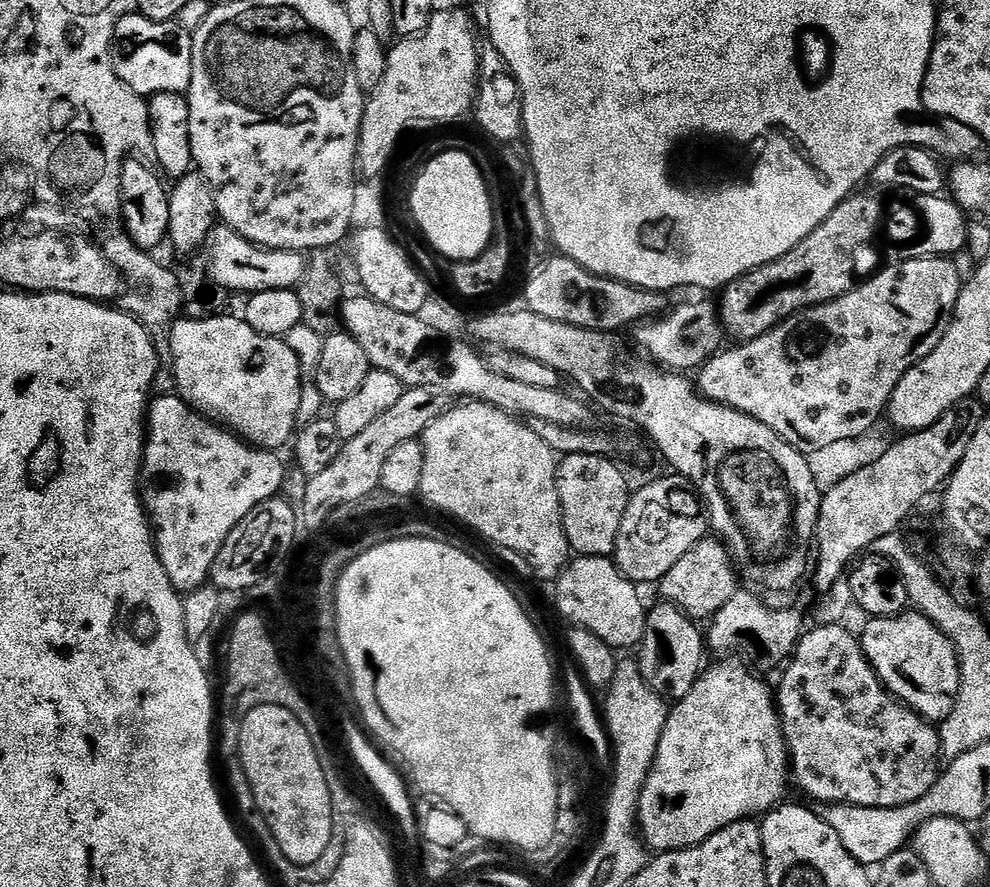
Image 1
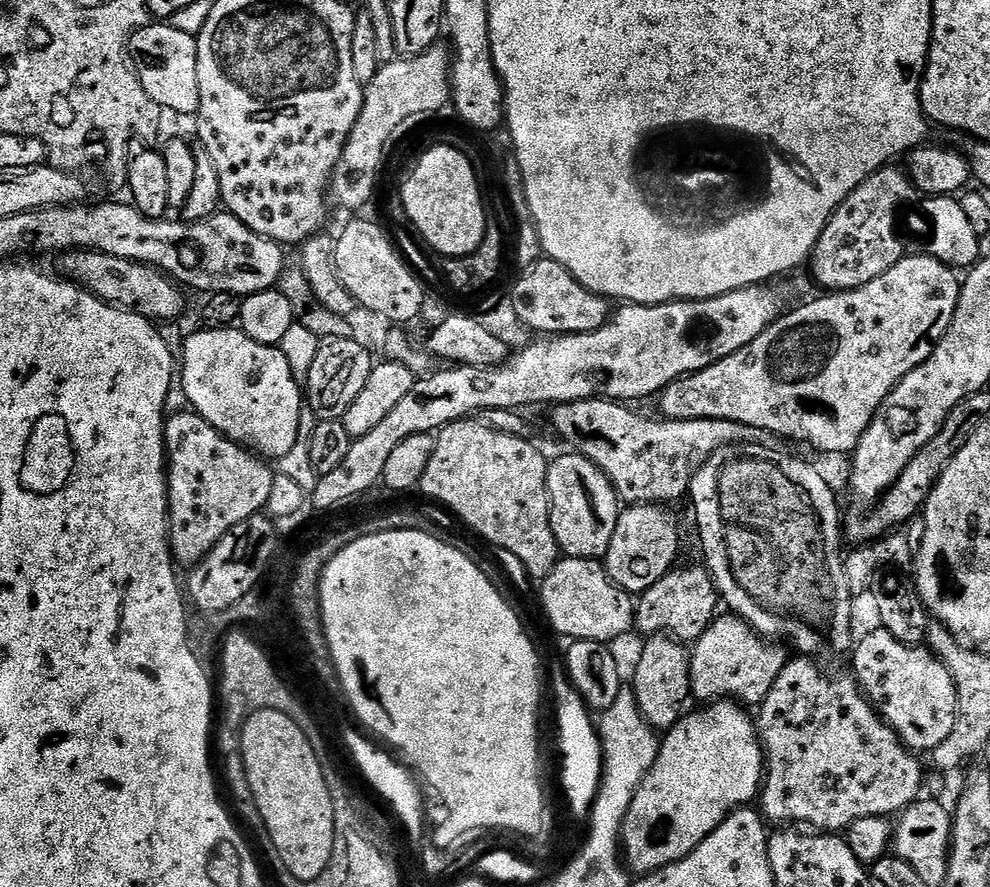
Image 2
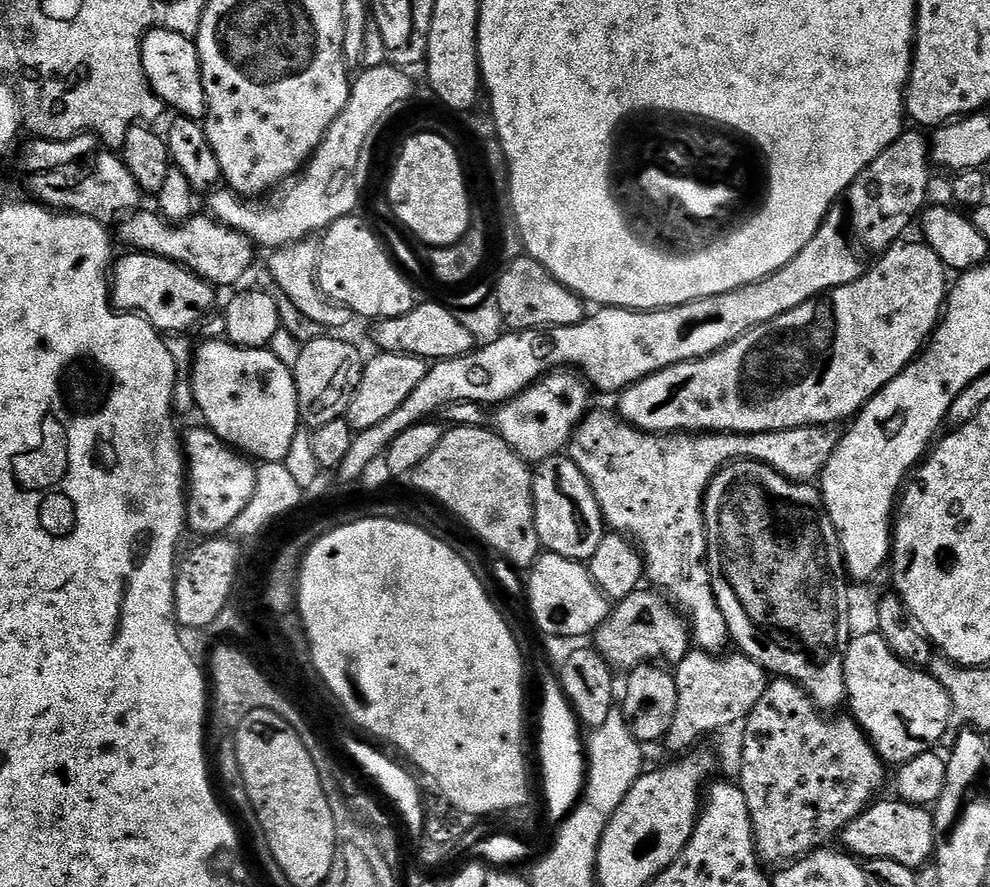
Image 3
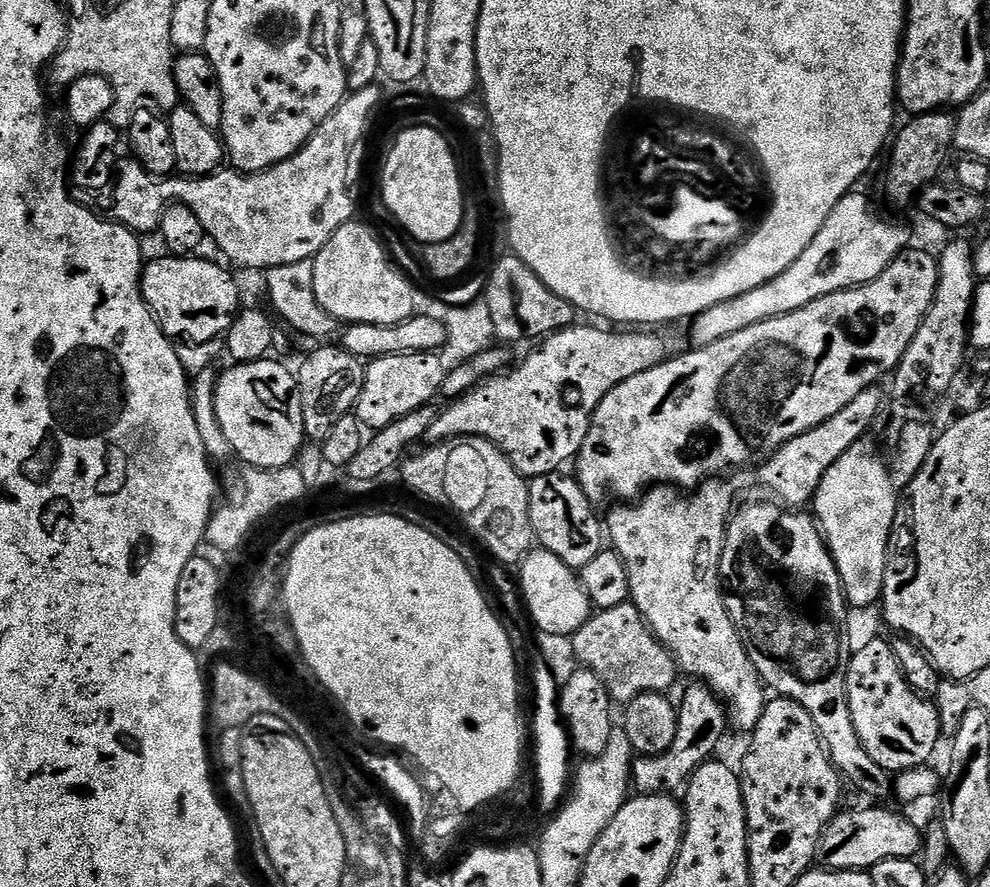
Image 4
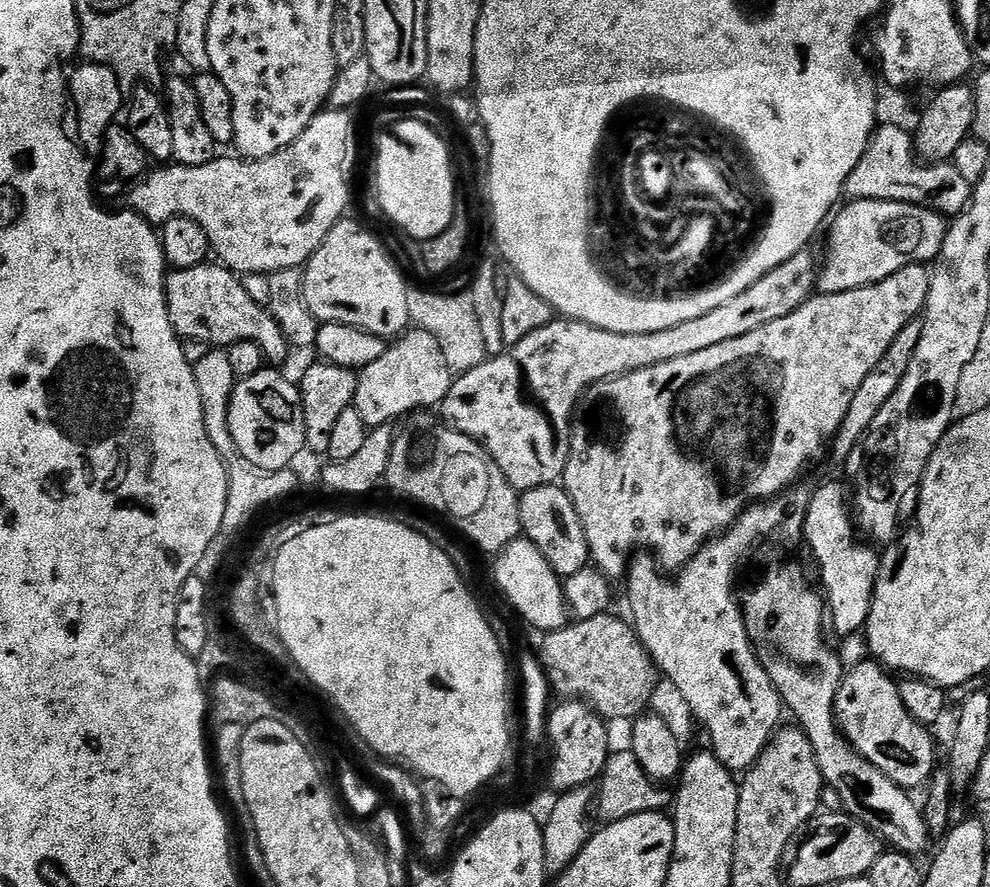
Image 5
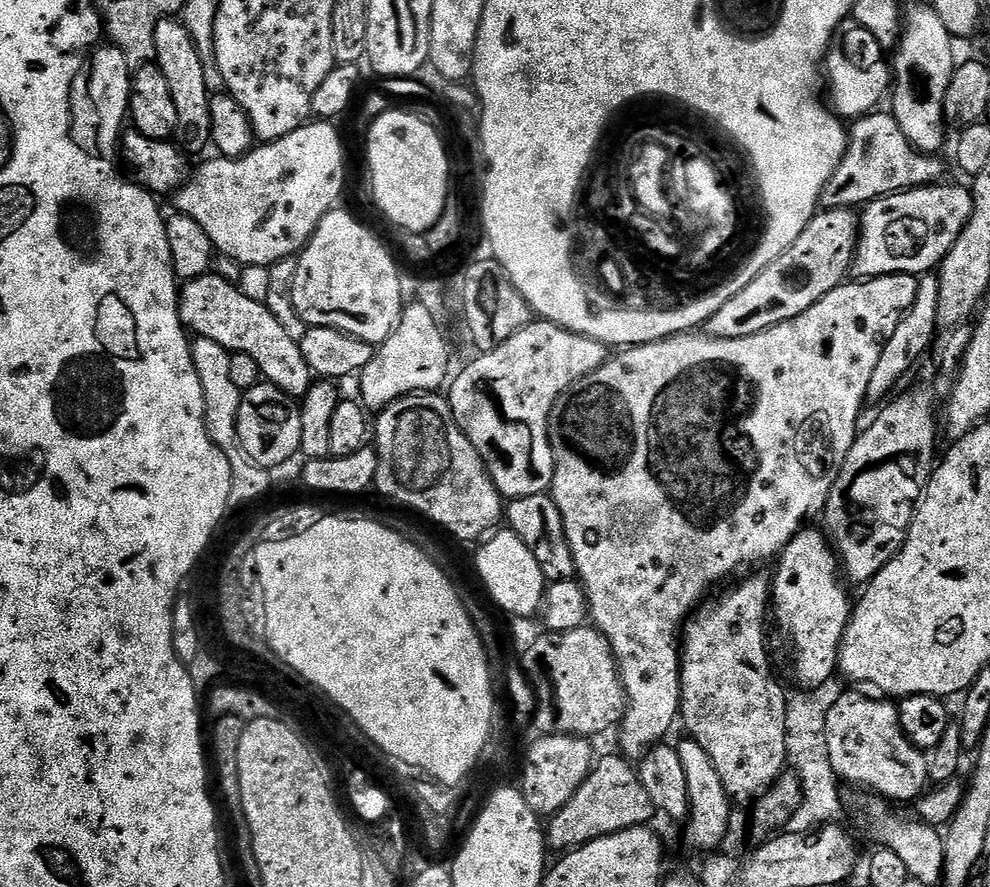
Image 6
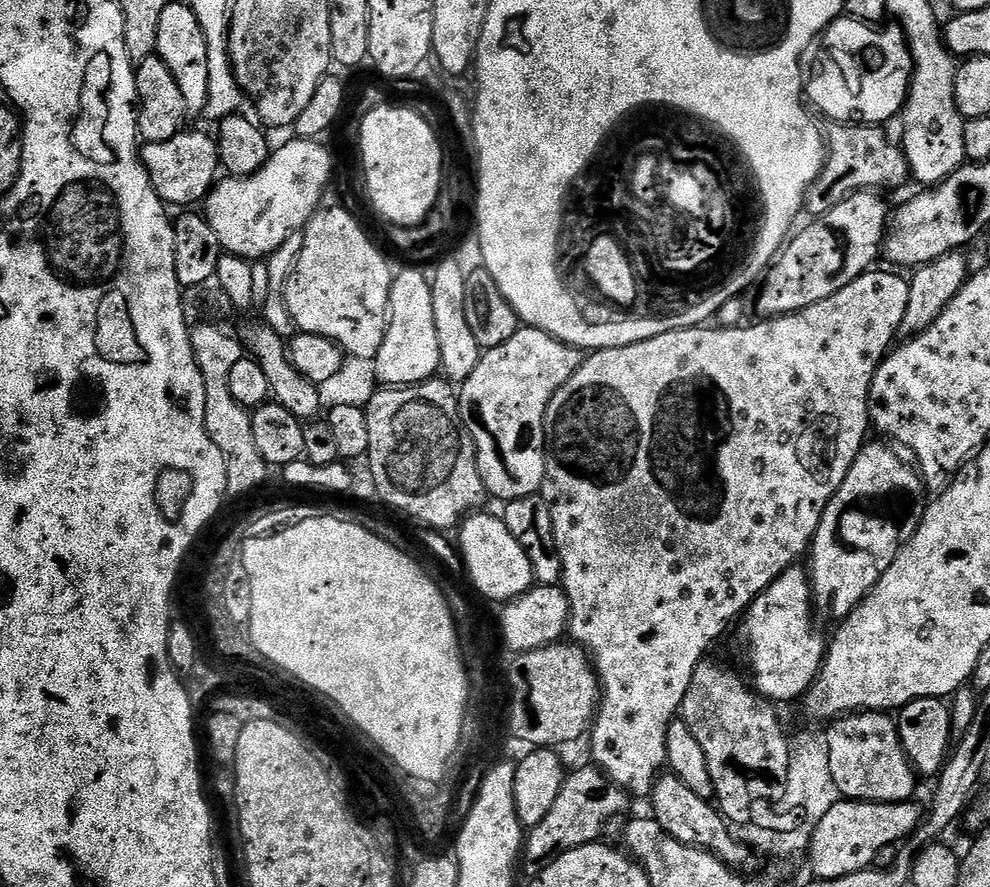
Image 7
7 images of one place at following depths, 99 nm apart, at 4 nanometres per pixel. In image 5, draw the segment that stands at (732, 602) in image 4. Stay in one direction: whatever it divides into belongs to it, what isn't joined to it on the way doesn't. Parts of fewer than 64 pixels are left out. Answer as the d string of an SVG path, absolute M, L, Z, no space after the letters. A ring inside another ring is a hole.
M776 564L772 569L769 570L768 573L765 574L764 577L761 578L760 581L757 582L756 585L753 586L752 589L749 590L748 593L743 593L742 596L742 611L744 613L744 625L746 626L746 630L748 631L748 637L750 638L750 642L752 643L752 648L756 651L756 657L762 662L762 666L766 670L766 674L770 674L770 682L774 682L774 686L778 690L778 694L780 695L780 699L782 701L783 707L785 709L788 708L790 711L796 715L795 723L799 725L799 727L807 734L808 741L810 742L810 746L812 747L812 753L814 754L814 758L818 762L818 766L820 767L820 773L824 776L825 785L829 789L832 788L836 791L836 796L840 799L839 807L843 809L845 813L849 816L853 816L855 820L861 820L865 826L872 831L875 836L879 836L881 841L885 845L891 846L895 851L898 852L907 852L909 856L916 858L919 857L919 852L924 852L928 848L928 844L930 844L930 837L927 830L927 823L924 821L924 813L919 810L917 806L914 806L914 803L908 797L908 792L905 789L900 788L897 784L894 783L890 778L886 778L886 774L882 774L882 770L878 770L878 766L874 766L868 760L864 760L862 758L862 754L858 754L855 748L849 744L848 739L845 738L843 732L840 731L837 722L836 722L836 695L838 694L838 690L840 689L840 682L844 677L844 673L846 669L843 665L840 664L840 653L836 648L832 649L830 645L824 641L824 624L826 628L826 600L823 595L814 587L813 584L808 581L808 576L803 572L802 569L799 568L796 564Z

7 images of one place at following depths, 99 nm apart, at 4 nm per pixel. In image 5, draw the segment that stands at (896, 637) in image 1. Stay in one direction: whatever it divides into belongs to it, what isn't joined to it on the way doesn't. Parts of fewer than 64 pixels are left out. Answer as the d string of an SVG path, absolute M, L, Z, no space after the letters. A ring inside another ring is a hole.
M865 662L845 671L836 695L836 722L856 752L862 754L864 760L878 766L878 770L882 770L882 774L886 774L886 778L890 778L900 788L909 790L925 787L938 768L938 753L931 731L919 724L906 710L906 706L902 706L899 683L875 662Z

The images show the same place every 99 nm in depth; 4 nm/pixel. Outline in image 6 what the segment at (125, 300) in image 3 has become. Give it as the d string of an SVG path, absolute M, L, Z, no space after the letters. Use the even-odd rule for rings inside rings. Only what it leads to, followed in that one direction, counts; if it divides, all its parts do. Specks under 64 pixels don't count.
M219 274L187 281L179 289L178 301L180 320L189 333L210 338L210 342L218 342L218 346L230 353L250 354L250 358L258 362L261 377L281 388L287 396L303 398L311 390L314 377L310 366L306 366L306 358L302 358L300 342L286 334L264 302L246 298L239 286Z

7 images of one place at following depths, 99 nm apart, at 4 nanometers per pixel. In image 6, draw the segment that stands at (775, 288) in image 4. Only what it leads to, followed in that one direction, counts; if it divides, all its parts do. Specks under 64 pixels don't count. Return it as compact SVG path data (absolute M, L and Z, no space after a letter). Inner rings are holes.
M948 183L910 188L867 205L860 216L860 241L856 244L851 275L860 280L898 274L919 278L939 269L972 213L971 191L960 184Z

